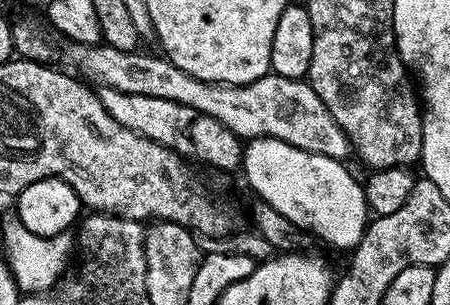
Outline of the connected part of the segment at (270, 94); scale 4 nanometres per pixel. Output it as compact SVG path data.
M71 43L66 56L83 72L81 75L87 81L103 88L124 90L124 94L149 94L151 98L168 98L168 102L180 102L180 106L192 106L192 110L200 110L200 114L208 114L208 118L216 118L216 122L224 122L228 130L239 136L243 141L249 142L256 138L280 138L280 142L288 142L288 146L296 146L300 150L308 150L312 154L324 154L333 160L345 161L346 155L351 155L350 139L340 130L336 118L328 114L328 106L320 102L320 94L312 90L312 86L305 79L293 80L283 76L267 74L256 78L256 82L247 84L213 84L204 82L200 78L192 78L180 66L176 66L165 55L149 56L143 50L116 50L108 43L76 44Z

